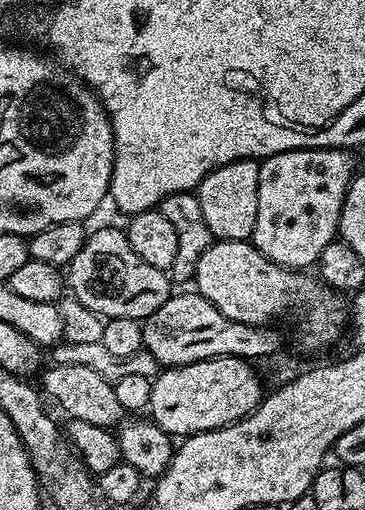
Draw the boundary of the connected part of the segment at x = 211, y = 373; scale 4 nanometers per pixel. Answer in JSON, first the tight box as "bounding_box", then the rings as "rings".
{"bounding_box":[150,357,265,439],"rings":[[[214,357],[188,365],[177,365],[162,370],[151,383],[150,420],[155,422],[161,431],[171,434],[175,439],[186,439],[194,433],[204,433],[231,425],[254,411],[265,396],[265,388],[259,382],[250,360],[242,357]]]}

